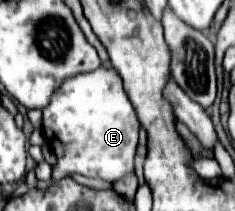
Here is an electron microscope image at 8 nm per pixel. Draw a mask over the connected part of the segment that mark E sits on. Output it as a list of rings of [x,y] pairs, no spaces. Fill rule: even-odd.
[[[101,66],[93,72],[67,78],[53,94],[51,104],[43,108],[43,134],[57,152],[57,164],[49,180],[37,180],[39,190],[75,172],[109,182],[123,178],[133,170],[139,120],[123,90],[121,76],[113,68]]]

